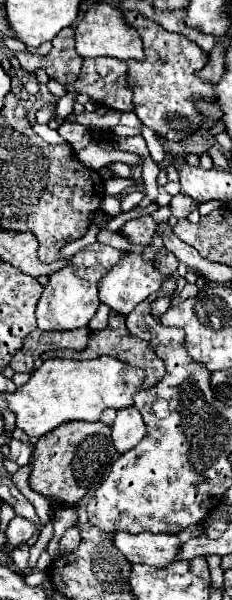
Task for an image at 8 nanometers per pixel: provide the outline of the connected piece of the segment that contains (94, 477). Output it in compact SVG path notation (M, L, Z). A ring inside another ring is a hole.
M102 422L62 424L34 444L30 488L42 496L52 496L64 504L78 504L88 492L96 490L116 458L110 426Z

